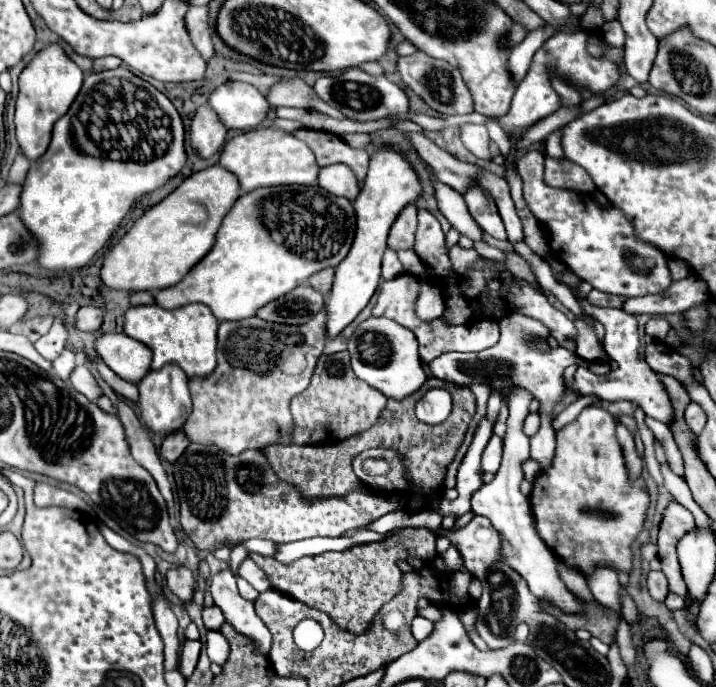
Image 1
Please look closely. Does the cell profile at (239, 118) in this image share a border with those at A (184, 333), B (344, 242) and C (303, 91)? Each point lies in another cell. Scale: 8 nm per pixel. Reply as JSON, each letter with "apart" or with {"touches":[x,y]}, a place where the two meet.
{"A":"apart","B":"apart","C":{"touches":[268,101]}}

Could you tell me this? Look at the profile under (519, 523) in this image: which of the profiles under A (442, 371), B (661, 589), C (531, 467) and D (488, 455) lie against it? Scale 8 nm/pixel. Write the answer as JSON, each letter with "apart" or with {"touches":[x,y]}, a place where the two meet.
{"A":{"touches":[523,389]},"B":"apart","C":{"touches":[522,467]},"D":{"touches":[504,456]}}

